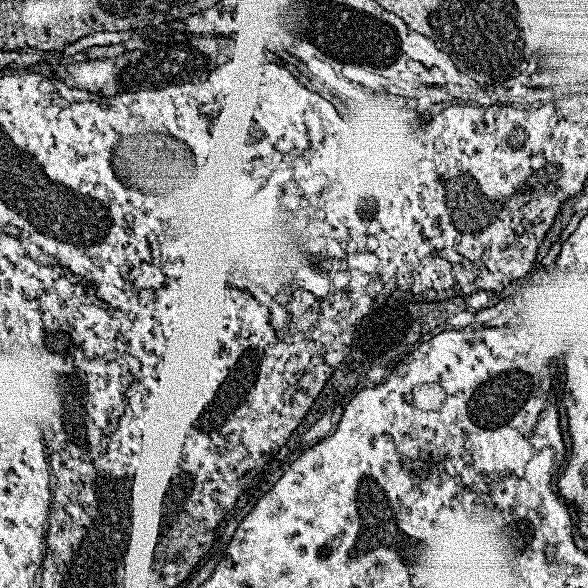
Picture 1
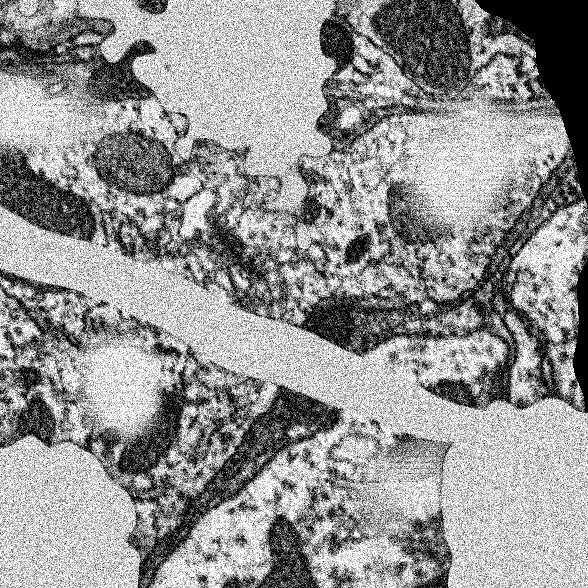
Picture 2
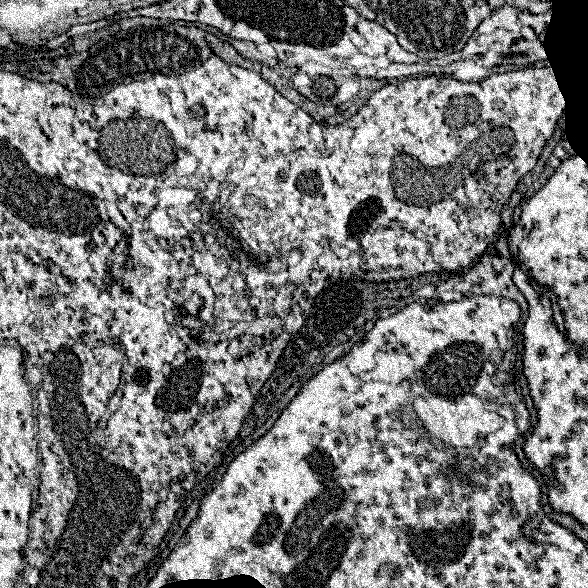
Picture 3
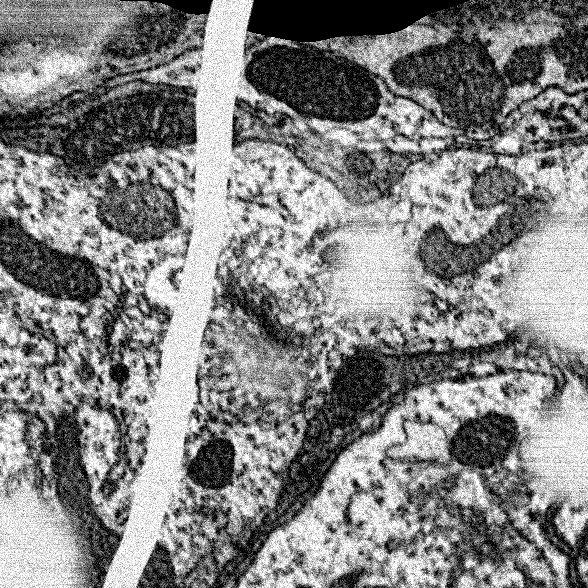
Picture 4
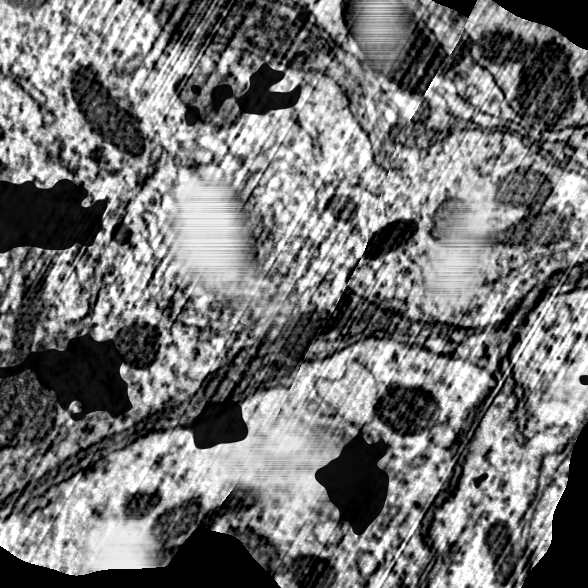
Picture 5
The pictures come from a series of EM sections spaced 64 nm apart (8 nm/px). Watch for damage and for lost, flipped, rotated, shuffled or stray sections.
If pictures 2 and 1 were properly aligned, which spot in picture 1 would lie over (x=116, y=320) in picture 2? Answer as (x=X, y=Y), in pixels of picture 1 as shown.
(x=150, y=273)

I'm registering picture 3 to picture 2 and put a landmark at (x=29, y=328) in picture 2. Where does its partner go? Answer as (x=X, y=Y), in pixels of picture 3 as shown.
(x=52, y=278)

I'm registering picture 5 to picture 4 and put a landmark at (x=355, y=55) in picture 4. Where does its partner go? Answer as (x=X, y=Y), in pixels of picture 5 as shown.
(x=448, y=34)

